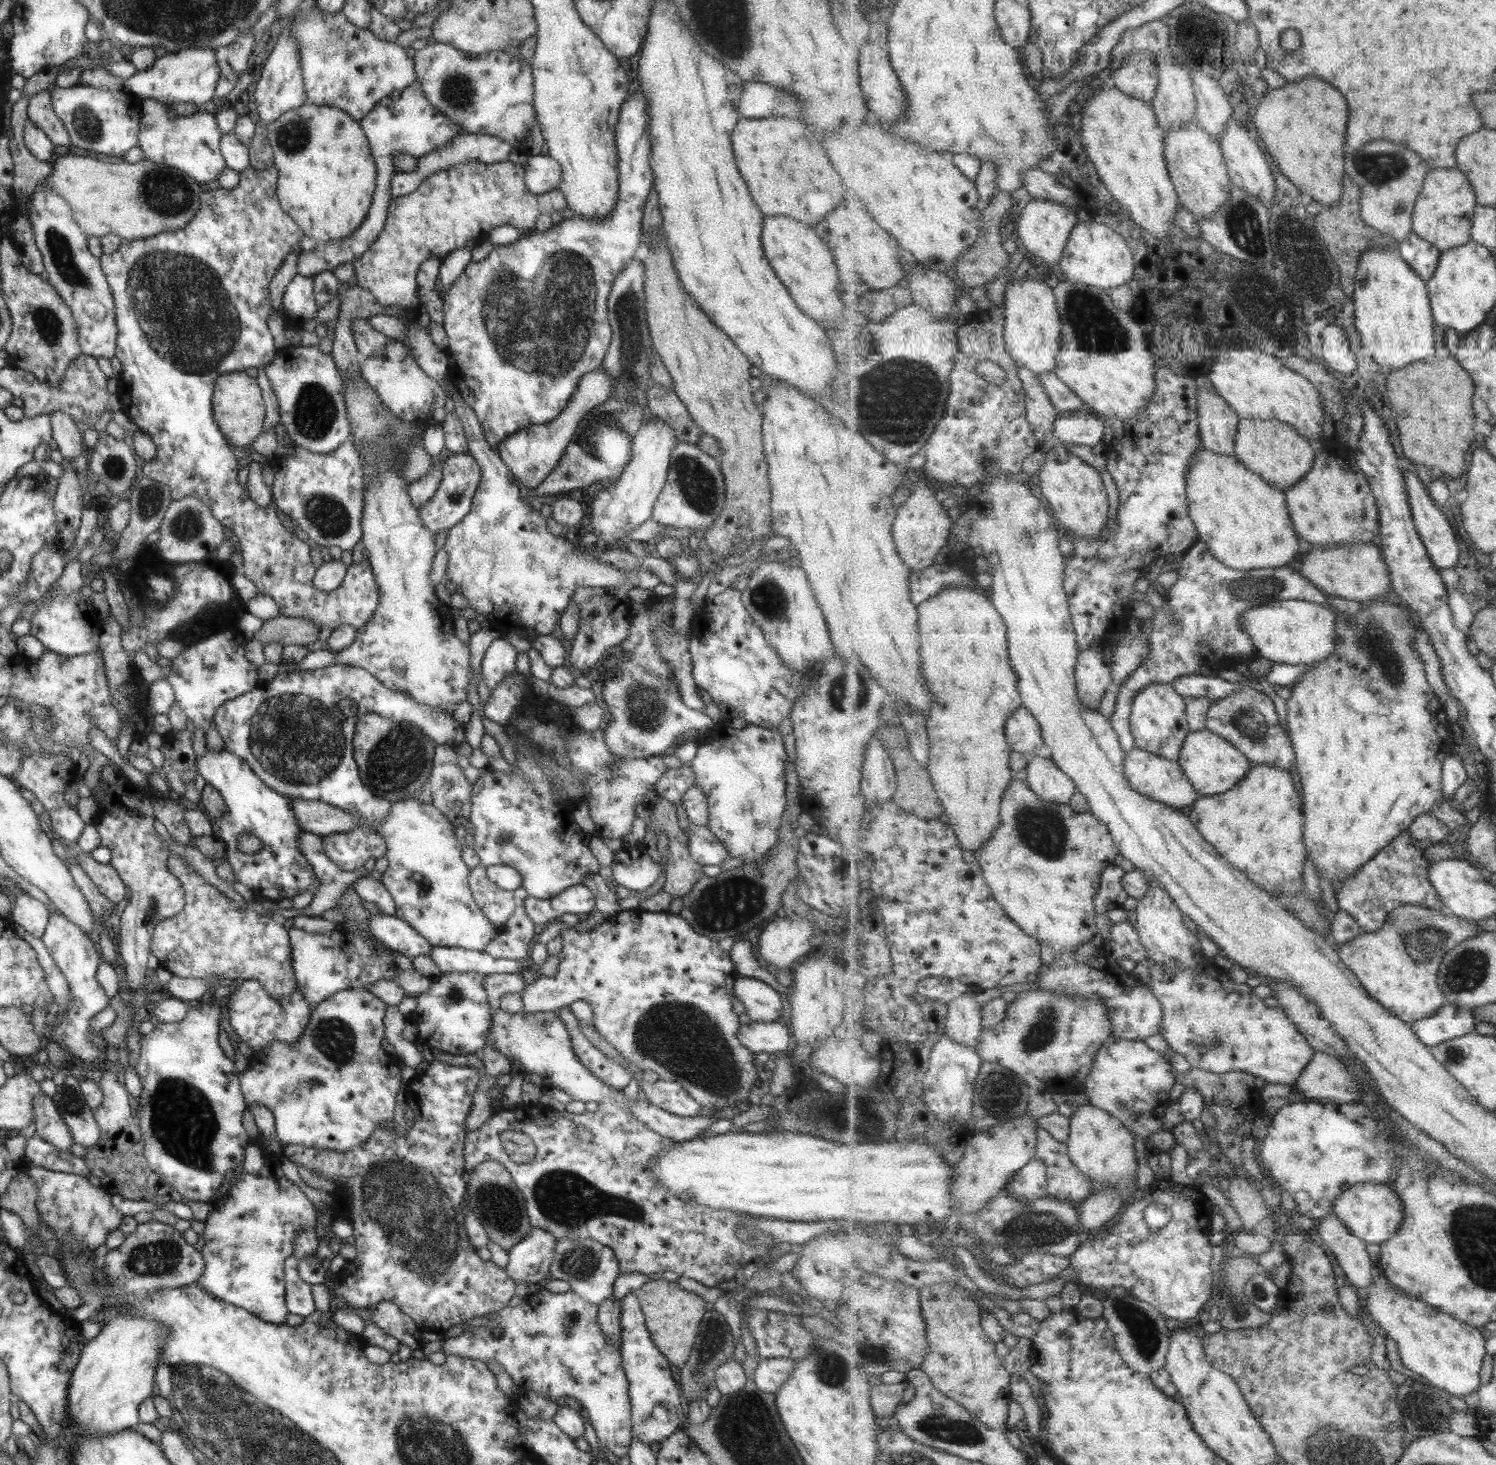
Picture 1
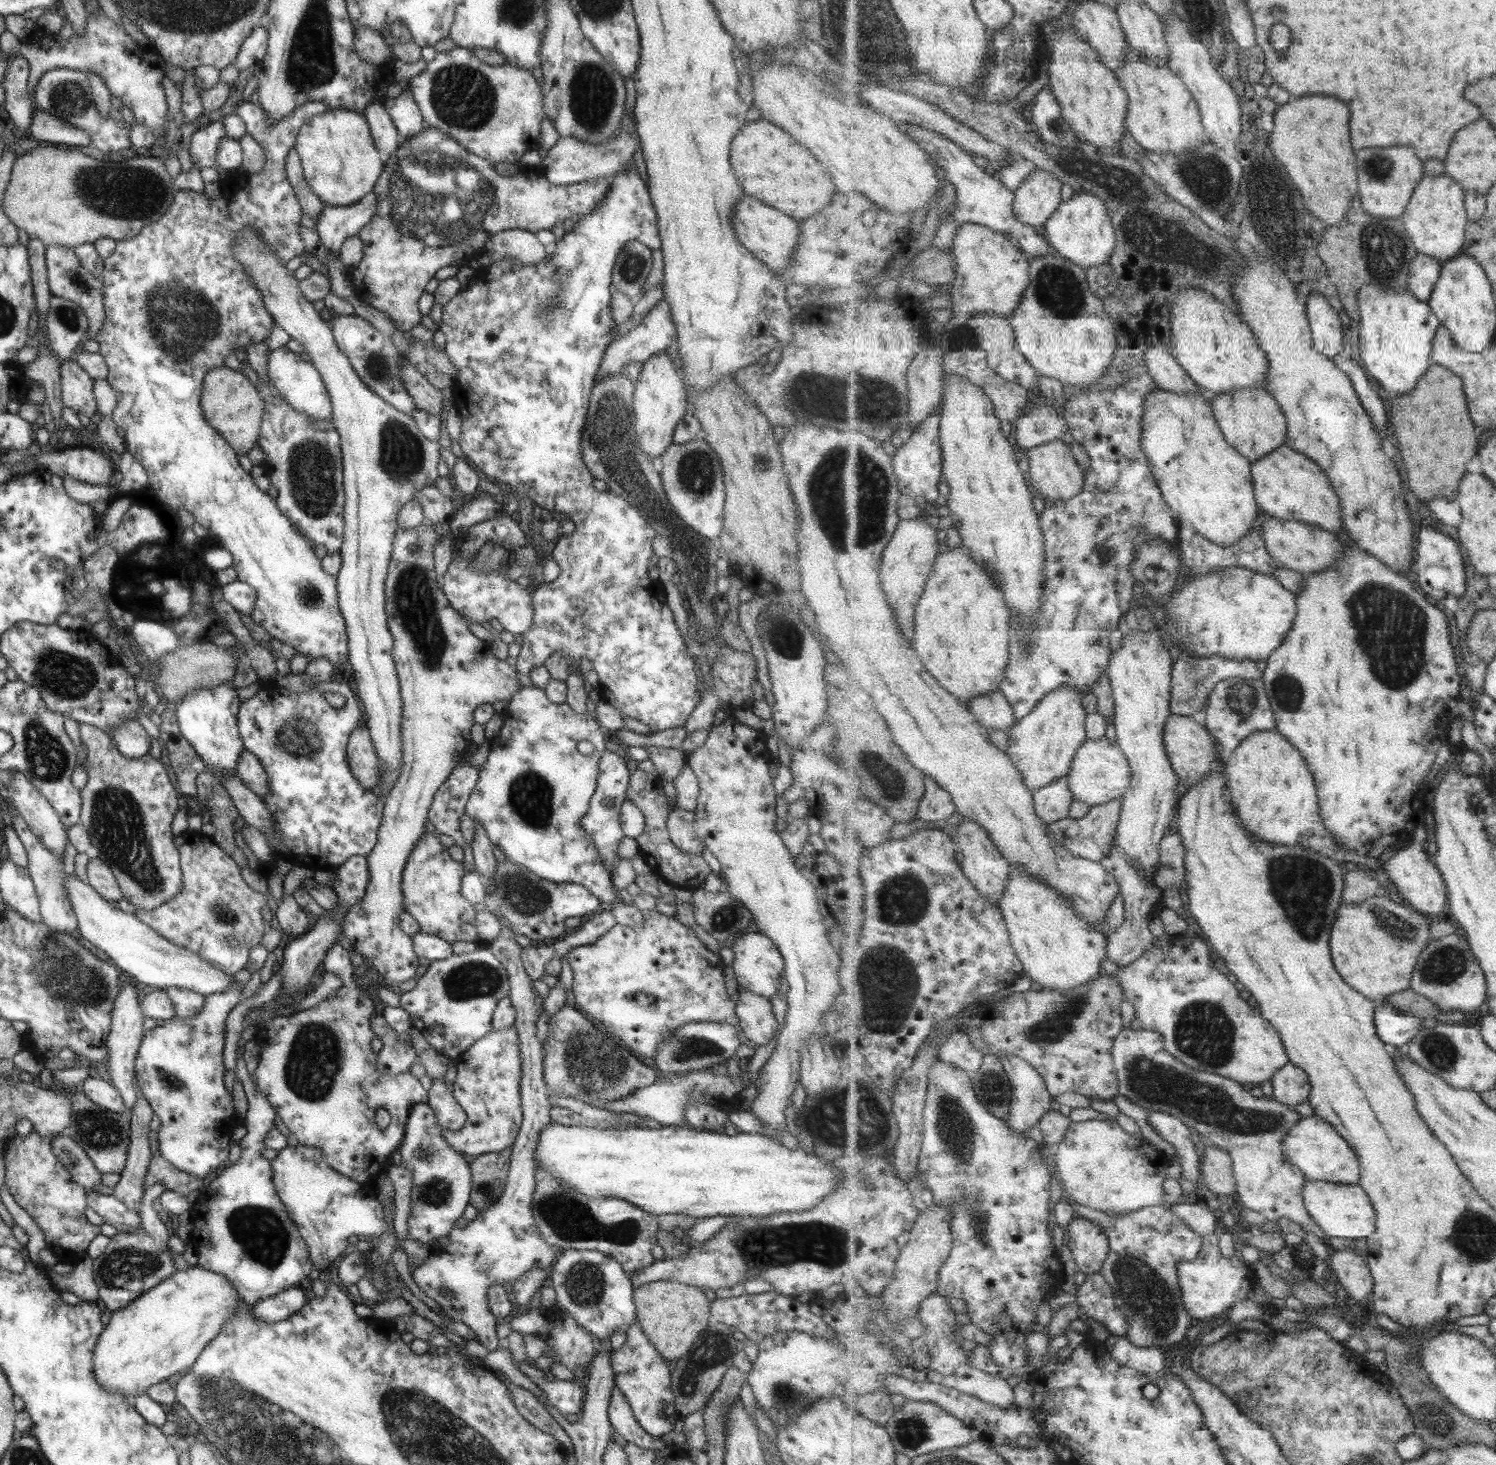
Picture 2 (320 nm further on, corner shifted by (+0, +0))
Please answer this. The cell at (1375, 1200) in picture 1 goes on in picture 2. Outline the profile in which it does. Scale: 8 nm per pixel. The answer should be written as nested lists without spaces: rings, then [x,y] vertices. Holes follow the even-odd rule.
[[[1308,1180],[1304,1186],[1304,1201],[1309,1214],[1313,1215],[1327,1237],[1367,1238],[1376,1232],[1377,1211],[1360,1184]]]

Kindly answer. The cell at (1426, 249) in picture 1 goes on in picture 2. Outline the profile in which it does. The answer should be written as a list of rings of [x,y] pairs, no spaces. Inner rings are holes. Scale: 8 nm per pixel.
[[[1418,254],[1416,260],[1413,261],[1408,286],[1421,302],[1428,303],[1432,297],[1433,289],[1440,280],[1443,263],[1443,260],[1427,254]]]

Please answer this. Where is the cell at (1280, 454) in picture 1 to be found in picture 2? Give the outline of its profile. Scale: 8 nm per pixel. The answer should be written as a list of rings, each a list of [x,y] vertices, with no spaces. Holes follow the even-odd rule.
[[[1243,388],[1227,394],[1216,395],[1212,402],[1220,429],[1231,445],[1251,462],[1261,460],[1263,456],[1276,451],[1286,444],[1288,419],[1277,400],[1265,389]]]

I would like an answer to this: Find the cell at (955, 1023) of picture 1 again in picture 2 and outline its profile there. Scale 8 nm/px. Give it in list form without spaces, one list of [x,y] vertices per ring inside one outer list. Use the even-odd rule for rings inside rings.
[[[962,1029],[953,1033],[940,1048],[939,1058],[943,1062],[954,1064],[971,1075],[977,1072],[984,1061],[980,1046],[973,1045],[967,1032]]]

